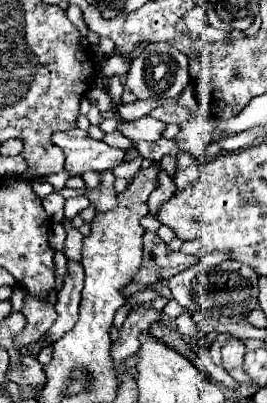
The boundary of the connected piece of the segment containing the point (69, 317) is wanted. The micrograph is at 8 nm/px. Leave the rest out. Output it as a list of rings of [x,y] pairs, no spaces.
[[[68,261],[68,281],[64,281],[64,287],[58,293],[58,303],[56,303],[56,311],[58,311],[58,319],[52,325],[52,329],[40,339],[34,341],[30,345],[26,345],[30,355],[38,355],[40,349],[44,349],[48,343],[58,341],[62,335],[66,335],[78,321],[78,305],[80,305],[80,291],[84,285],[84,269],[80,263],[72,265],[72,261]]]

